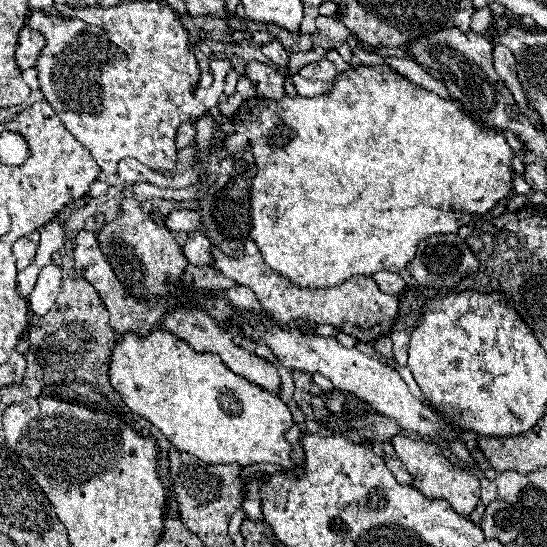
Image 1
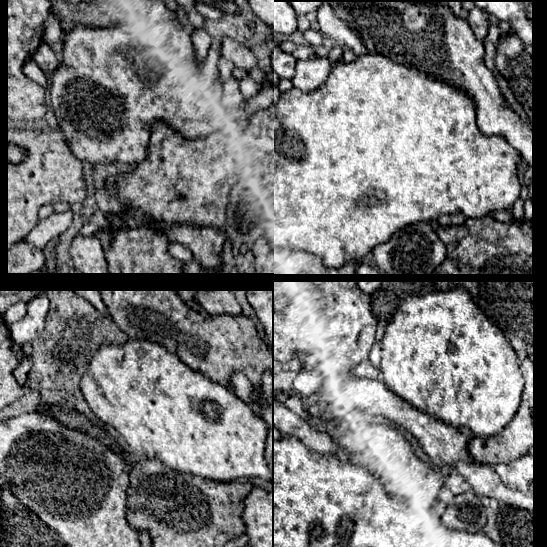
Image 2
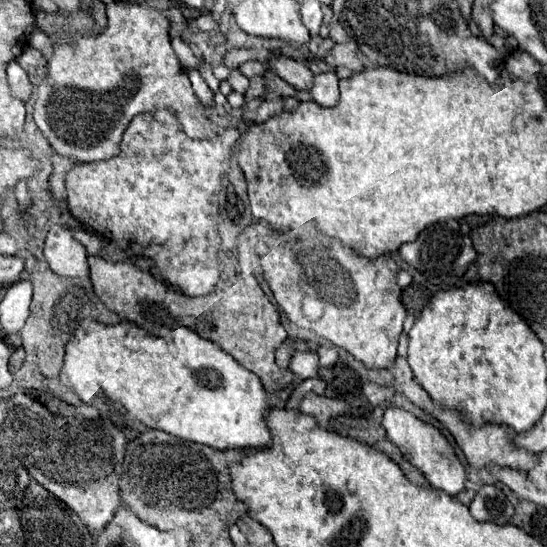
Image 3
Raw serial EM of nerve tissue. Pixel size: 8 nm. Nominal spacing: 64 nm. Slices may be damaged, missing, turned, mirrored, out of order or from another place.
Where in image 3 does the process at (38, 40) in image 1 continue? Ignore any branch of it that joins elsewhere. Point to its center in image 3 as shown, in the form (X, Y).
(32, 59)

